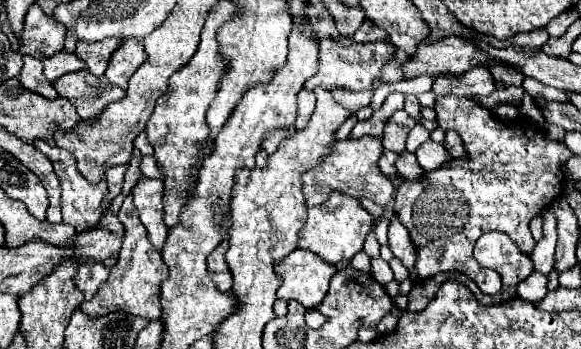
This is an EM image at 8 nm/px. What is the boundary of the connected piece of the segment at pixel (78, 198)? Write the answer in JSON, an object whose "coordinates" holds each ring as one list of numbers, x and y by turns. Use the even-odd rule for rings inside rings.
{"coordinates":[[35,141,35,147,39,151,43,151,47,157,51,157,53,161,53,167,55,167,55,173,61,181,61,209,63,209,63,221,65,223,71,223,75,225,77,233,83,233,83,231,91,231,95,227,99,227,99,219,103,217,103,199,107,195,107,181,103,179,101,183,97,185,91,185,75,167,75,157,59,147,51,147,47,145,45,141]]}

